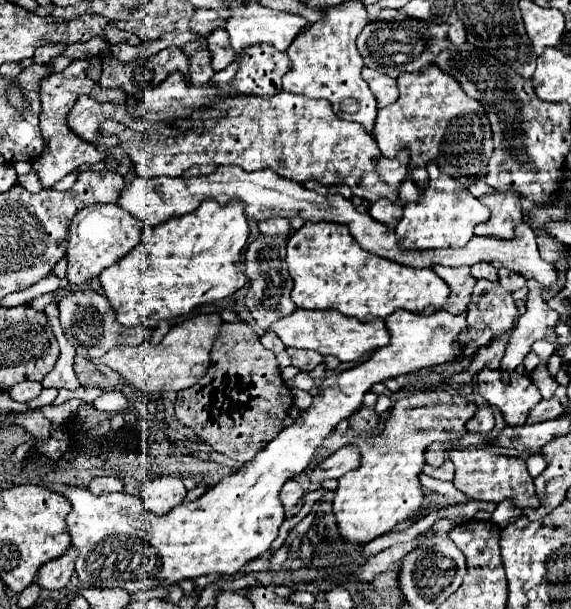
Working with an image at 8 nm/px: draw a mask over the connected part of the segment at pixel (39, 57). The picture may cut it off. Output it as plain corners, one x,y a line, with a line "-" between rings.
62,43
42,45
42,47
38,47
36,53
34,53
34,61
36,61
36,63
46,63
46,61
58,57
58,53
62,53
62,51
64,51
64,45
62,45

